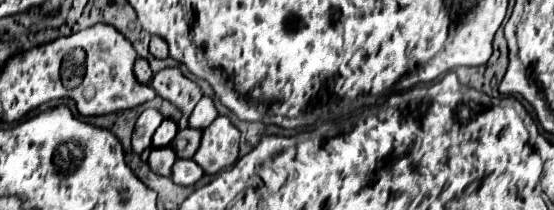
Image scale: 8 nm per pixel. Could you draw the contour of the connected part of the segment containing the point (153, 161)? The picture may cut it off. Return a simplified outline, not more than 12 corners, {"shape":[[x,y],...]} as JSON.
{"shape":[[152,148],[148,164],[160,176],[172,176],[176,152]]}

